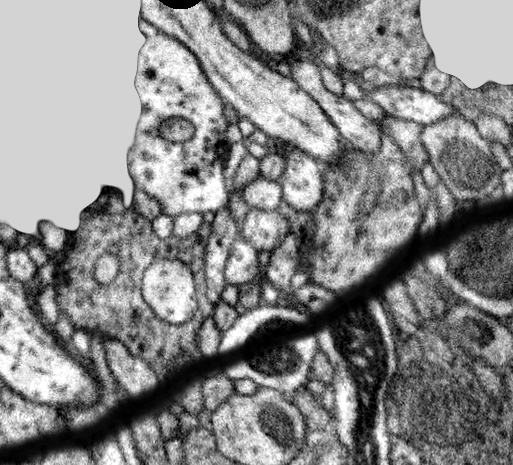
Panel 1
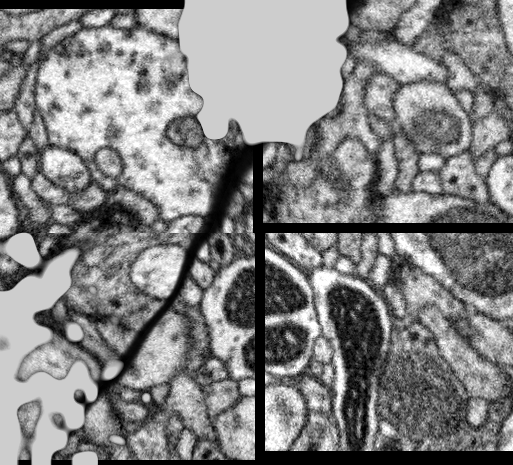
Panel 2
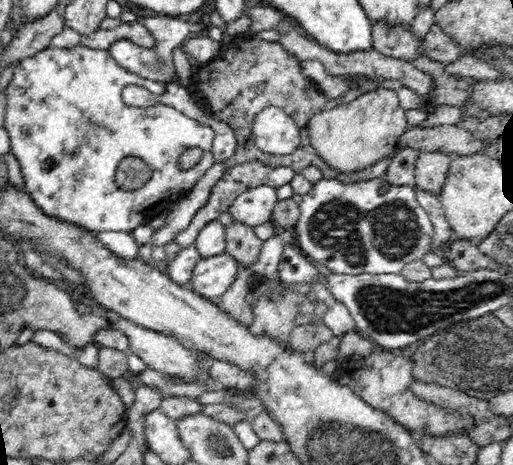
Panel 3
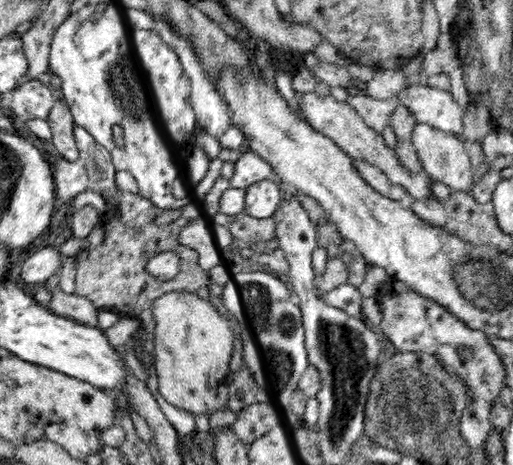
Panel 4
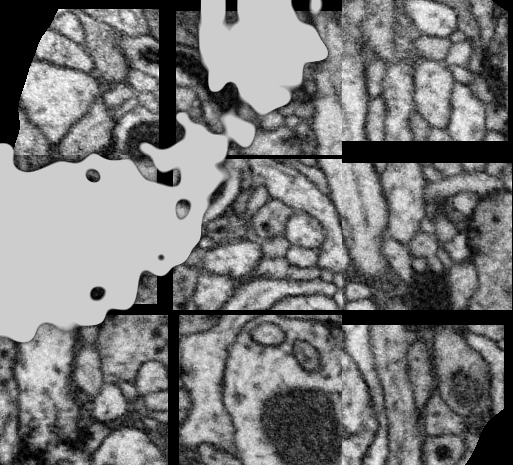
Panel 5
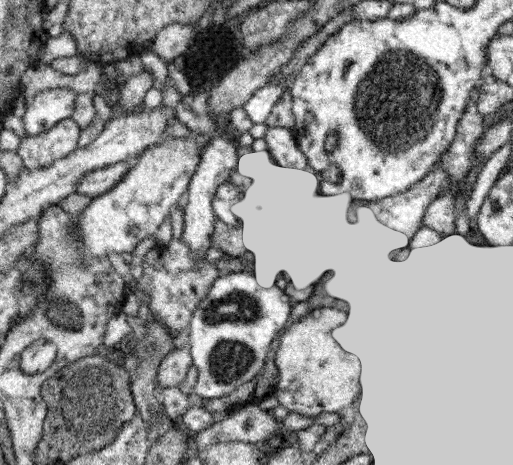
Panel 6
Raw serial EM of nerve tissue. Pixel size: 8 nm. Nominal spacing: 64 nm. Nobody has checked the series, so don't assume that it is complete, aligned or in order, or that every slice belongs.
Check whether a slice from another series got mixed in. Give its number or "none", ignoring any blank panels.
none

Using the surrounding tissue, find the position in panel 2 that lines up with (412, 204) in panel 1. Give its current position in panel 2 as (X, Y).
(362, 167)

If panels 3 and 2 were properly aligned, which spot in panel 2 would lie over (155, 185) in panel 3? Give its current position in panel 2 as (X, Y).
(208, 155)

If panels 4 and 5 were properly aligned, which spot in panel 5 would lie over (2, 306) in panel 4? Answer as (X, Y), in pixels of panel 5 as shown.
(56, 418)

